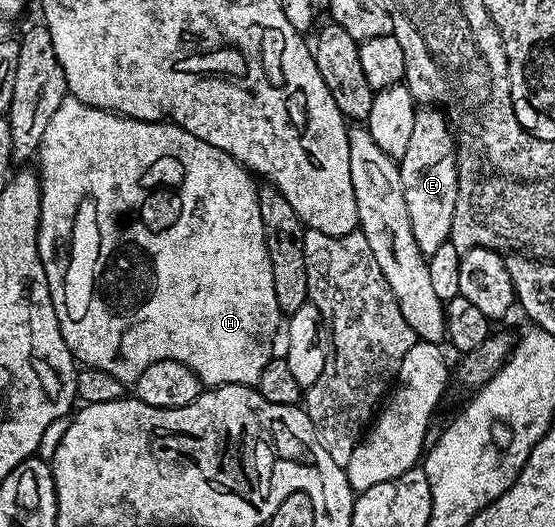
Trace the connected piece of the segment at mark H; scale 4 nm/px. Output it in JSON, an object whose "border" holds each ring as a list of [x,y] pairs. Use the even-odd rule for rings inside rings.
{"border":[[[67,95],[56,107],[56,115],[44,131],[44,139],[36,154],[36,172],[42,182],[42,206],[38,228],[38,250],[48,275],[50,298],[54,301],[58,322],[75,362],[87,369],[108,371],[124,383],[137,381],[138,376],[160,359],[176,359],[193,371],[203,386],[248,385],[257,386],[260,373],[275,356],[274,336],[279,336],[284,314],[276,303],[272,287],[272,263],[268,259],[264,223],[260,223],[258,185],[249,169],[232,155],[196,139],[187,129],[161,121],[137,121],[80,103],[80,99]]]}

